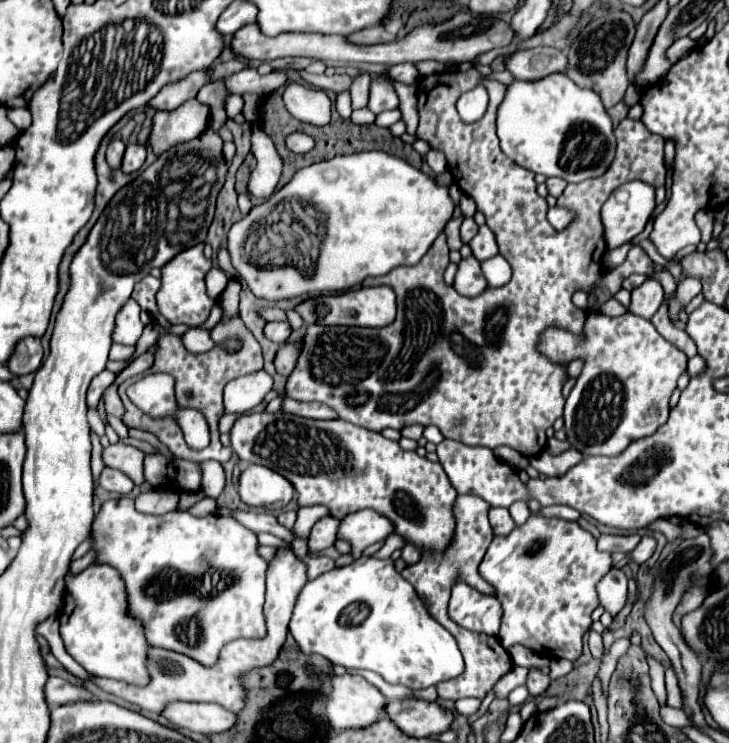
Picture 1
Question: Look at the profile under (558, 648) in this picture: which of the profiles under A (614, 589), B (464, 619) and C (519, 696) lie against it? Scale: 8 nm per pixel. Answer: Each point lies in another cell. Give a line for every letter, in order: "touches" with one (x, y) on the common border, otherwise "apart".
A: touches (597, 584)
B: touches (502, 614)
C: apart

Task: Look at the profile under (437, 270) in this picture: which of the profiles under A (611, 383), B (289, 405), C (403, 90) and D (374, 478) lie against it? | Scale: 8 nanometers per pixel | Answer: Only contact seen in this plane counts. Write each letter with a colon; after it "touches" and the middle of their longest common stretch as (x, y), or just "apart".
A: touches (561, 329)
B: touches (313, 401)
C: touches (417, 109)
D: touches (359, 425)

